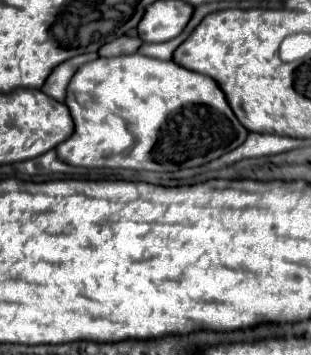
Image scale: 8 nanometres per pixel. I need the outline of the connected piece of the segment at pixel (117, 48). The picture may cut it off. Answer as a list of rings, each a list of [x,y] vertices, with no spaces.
[[[121,36],[105,46],[99,48],[99,56],[103,58],[111,58],[111,56],[121,56],[121,54],[133,54],[137,52],[137,48],[141,46],[139,38],[129,38],[129,36]]]

